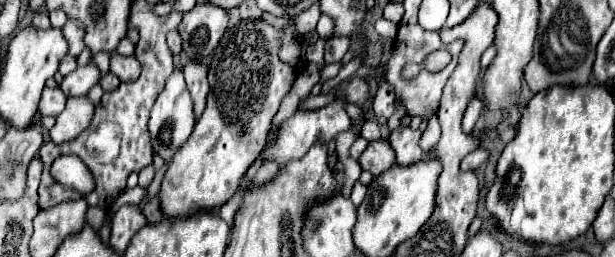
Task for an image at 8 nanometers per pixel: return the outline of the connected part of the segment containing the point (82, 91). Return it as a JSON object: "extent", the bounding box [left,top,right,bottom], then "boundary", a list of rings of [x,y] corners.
{"extent":[60,62,100,96],"boundary":[[[94,62],[76,68],[74,72],[66,74],[60,88],[66,96],[86,96],[94,84],[100,80],[100,70]]]}

